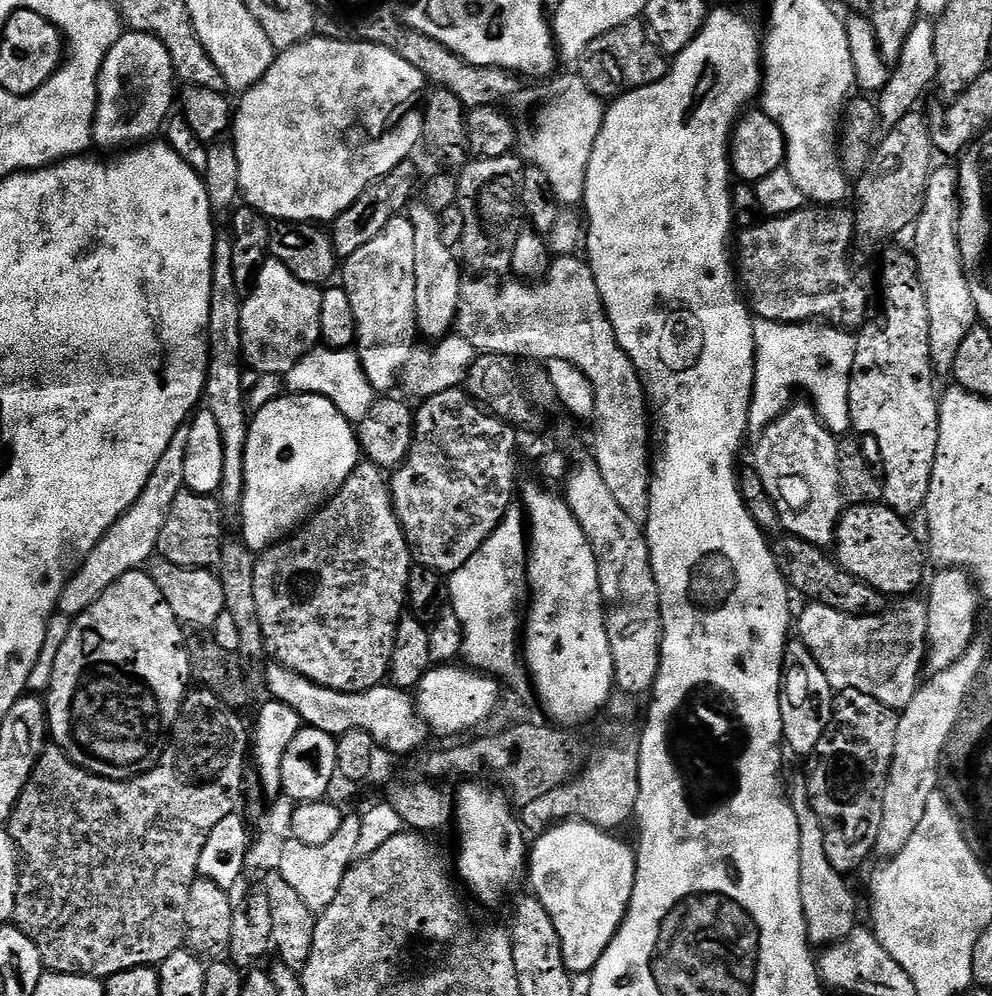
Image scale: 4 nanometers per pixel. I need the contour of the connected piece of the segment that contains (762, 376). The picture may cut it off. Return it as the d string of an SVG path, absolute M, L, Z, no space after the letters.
M757 319L752 325L756 343L756 373L752 387L752 405L748 411L748 431L759 434L766 430L793 403L792 391L801 388L820 420L828 427L829 432L841 434L852 428L850 414L850 378L856 353L856 336L851 331L837 328L827 322L805 322L803 324L783 324Z

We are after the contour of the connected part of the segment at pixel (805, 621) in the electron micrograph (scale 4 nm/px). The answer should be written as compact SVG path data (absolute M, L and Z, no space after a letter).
M905 599L897 608L868 616L851 616L808 602L801 612L799 609L794 628L800 631L799 643L810 650L833 690L858 690L878 698L887 708L903 710L914 698L922 683L920 671L926 668L928 606L923 599L916 599Z

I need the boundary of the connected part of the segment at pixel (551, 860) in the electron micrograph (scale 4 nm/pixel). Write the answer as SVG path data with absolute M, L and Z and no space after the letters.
M566 820L547 832L539 833L533 844L531 841L526 856L526 880L532 883L531 891L542 902L546 914L550 914L550 922L554 922L554 930L558 930L558 938L562 942L562 958L573 974L588 974L595 968L598 958L602 958L606 946L610 946L614 934L622 926L634 894L636 853L631 843L628 845L616 836L619 835L595 828L583 820Z

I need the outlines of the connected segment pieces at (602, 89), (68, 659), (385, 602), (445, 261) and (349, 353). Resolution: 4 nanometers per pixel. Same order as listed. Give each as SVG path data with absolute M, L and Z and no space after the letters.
M635 20L592 39L577 60L576 72L596 96L613 100L627 91L660 81L669 67L667 57L648 39L645 25Z
M144 570L127 572L94 602L94 606L87 608L81 616L75 617L70 626L70 634L66 634L66 642L62 642L62 650L58 650L58 659L54 662L54 674L50 678L50 686L46 693L46 711L48 714L48 731L51 739L56 739L56 744L66 751L72 752L76 744L85 748L88 752L76 752L72 756L72 764L78 768L84 768L87 772L93 772L95 776L104 776L108 780L132 780L143 772L148 772L155 764L160 762L160 754L166 744L166 737L176 725L180 717L180 705L184 703L184 697L190 688L190 662L186 647L185 629L176 619L174 610L170 610L170 602L162 598L162 590L154 582L151 574Z
M367 462L357 464L350 478L346 478L346 482L333 494L332 499L319 509L299 531L289 536L287 540L272 545L267 552L259 553L254 570L254 603L258 606L258 622L262 626L267 655L283 668L289 668L291 672L302 674L302 678L330 690L365 692L368 688L381 687L388 675L396 627L406 608L408 575L412 573L413 567L412 552L408 549L404 531L394 514L390 480L385 469Z
M416 198L406 209L408 221L414 226L414 306L416 307L416 326L421 337L429 336L432 342L437 342L453 331L456 322L456 310L460 301L461 261L453 249L442 242L442 226L440 213L430 210L423 199Z
M327 346L313 348L286 373L286 388L292 394L321 396L334 402L336 409L346 419L353 422L366 418L366 414L370 414L370 406L378 398L378 394L373 391L362 370L360 357L352 348L330 348Z

